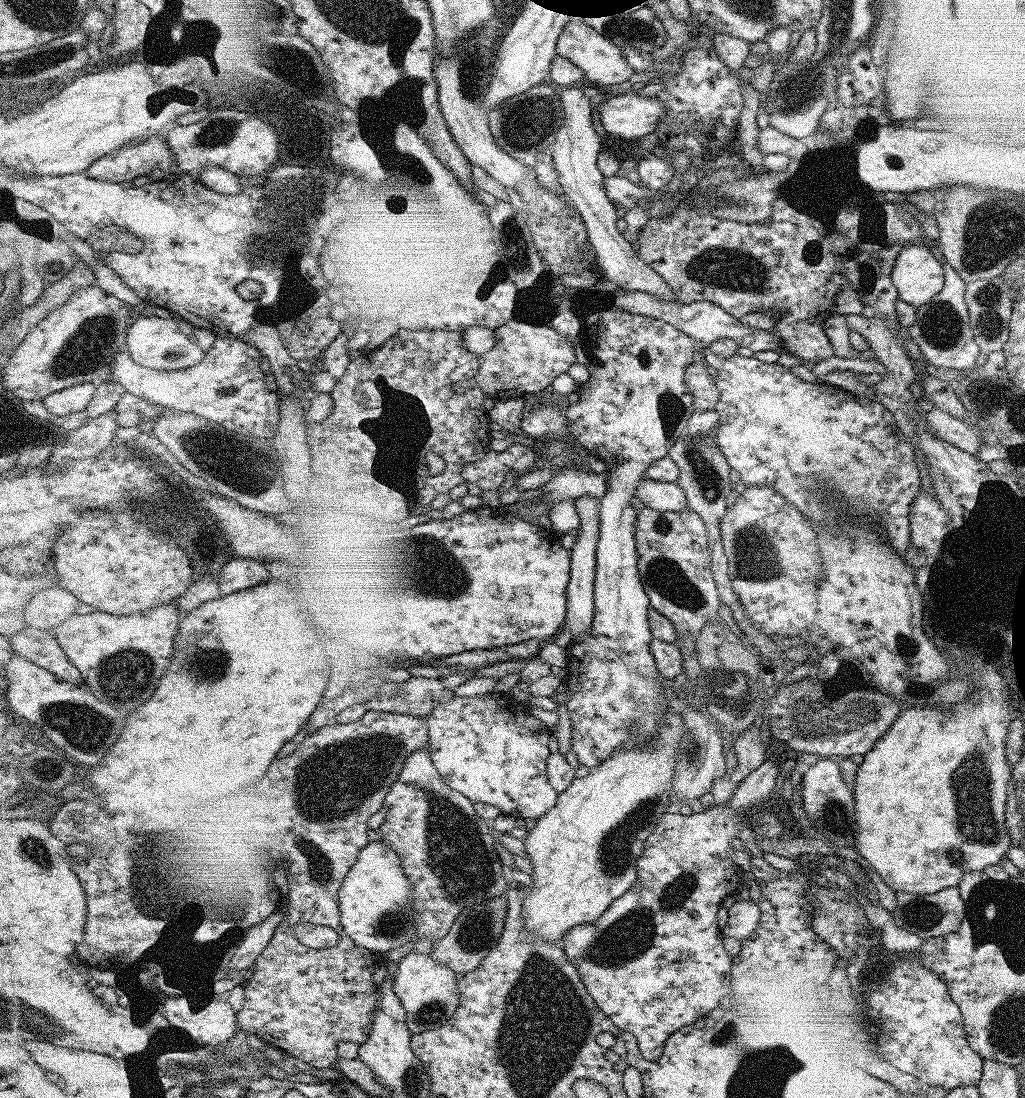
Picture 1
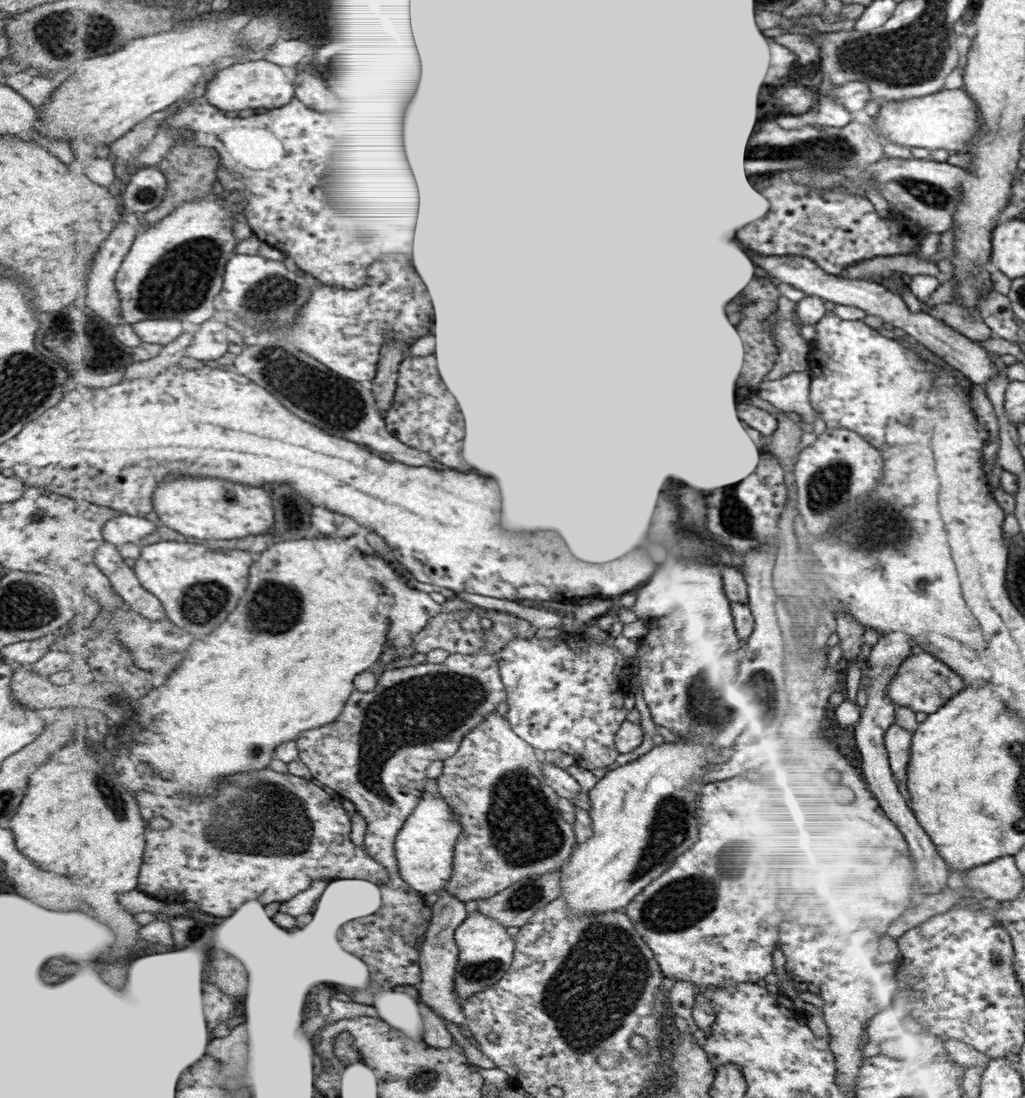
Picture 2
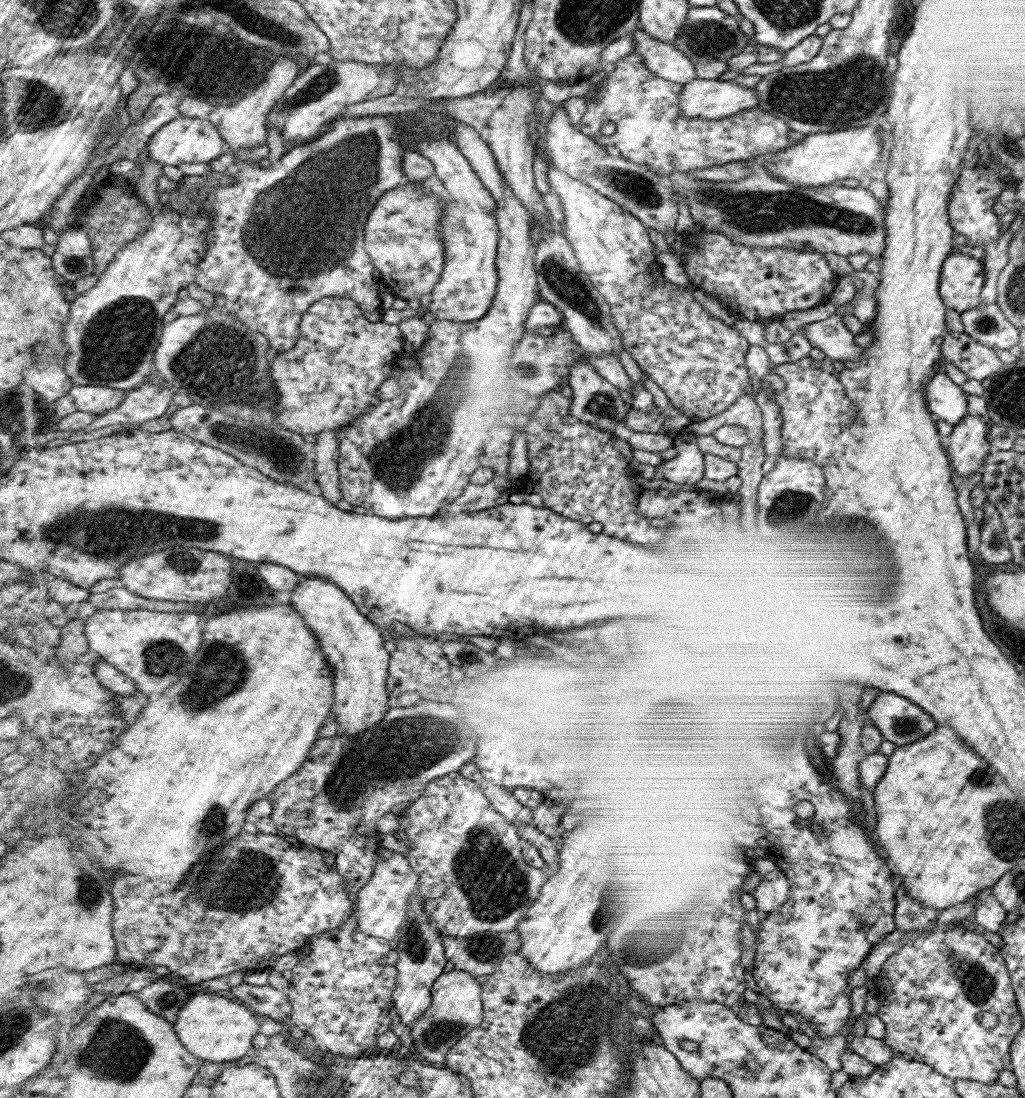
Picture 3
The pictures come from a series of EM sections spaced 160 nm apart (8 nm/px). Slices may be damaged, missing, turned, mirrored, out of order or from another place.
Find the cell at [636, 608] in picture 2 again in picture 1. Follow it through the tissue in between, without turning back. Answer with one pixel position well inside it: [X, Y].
[582, 607]

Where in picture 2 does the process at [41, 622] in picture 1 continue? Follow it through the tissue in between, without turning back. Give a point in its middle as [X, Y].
[124, 529]

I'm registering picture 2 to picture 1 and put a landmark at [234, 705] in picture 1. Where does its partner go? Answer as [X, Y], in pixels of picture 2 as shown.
[316, 644]

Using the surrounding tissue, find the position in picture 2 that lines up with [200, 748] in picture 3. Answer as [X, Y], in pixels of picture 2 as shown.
[230, 687]

